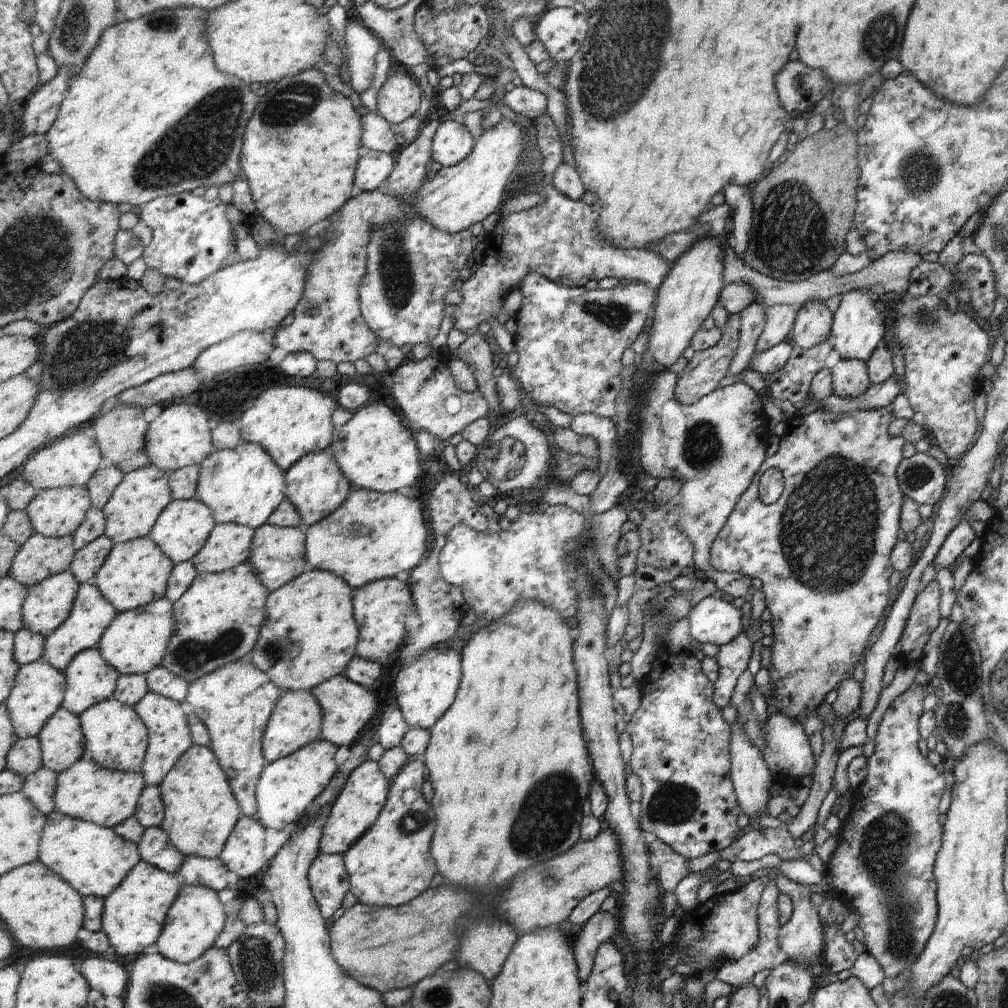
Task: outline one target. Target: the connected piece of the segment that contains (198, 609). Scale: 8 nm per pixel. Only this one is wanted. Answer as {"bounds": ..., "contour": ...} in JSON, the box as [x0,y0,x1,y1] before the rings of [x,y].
{"bounds":[162,561,270,685],"contour":[[[249,561],[225,572],[198,574],[191,588],[174,602],[176,631],[162,666],[191,685],[227,664],[241,661],[260,639],[270,594]]]}

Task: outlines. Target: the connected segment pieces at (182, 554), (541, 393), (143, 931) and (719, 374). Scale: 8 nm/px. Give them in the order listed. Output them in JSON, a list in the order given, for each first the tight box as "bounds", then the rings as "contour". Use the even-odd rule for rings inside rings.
[{"bounds":[150,498,217,565],"contour":[[[197,498],[191,500],[177,499],[173,500],[161,513],[150,537],[176,565],[183,561],[190,561],[201,552],[217,523],[212,509],[203,501]]]},{"bounds":[510,272,657,419],"contour":[[[531,272],[521,287],[523,306],[516,314],[517,334],[513,336],[519,360],[510,373],[522,390],[537,405],[553,406],[571,416],[596,414],[616,419],[617,400],[623,390],[625,367],[623,354],[645,331],[647,320],[656,314],[657,289],[646,283],[620,284],[612,289],[586,290],[555,284],[537,272]]]},{"bounds":[102,861,183,956],"contour":[[[141,861],[124,883],[105,899],[102,916],[103,931],[107,933],[115,952],[121,956],[140,956],[155,949],[167,923],[168,912],[183,890],[180,872],[169,874],[153,864]]]},{"bounds":[676,314,740,406],"contour":[[[729,314],[727,320],[721,326],[720,336],[717,344],[703,349],[701,351],[694,352],[678,376],[678,382],[676,386],[677,398],[683,403],[689,406],[696,403],[697,400],[708,395],[713,389],[717,388],[719,380],[725,376],[725,372],[728,372],[729,364],[736,354],[736,347],[739,343],[740,334],[740,317],[738,314]]]}]

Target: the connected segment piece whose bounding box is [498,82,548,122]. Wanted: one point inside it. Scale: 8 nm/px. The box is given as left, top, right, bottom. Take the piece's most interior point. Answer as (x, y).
(529, 102)

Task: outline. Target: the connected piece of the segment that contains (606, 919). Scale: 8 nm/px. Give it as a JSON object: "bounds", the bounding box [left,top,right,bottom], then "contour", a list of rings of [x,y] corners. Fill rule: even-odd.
{"bounds":[573,911,620,986],"contour":[[[599,911],[584,924],[577,936],[573,954],[579,966],[579,980],[583,986],[591,976],[599,946],[617,936],[619,923],[620,919],[615,918],[613,914]]]}

